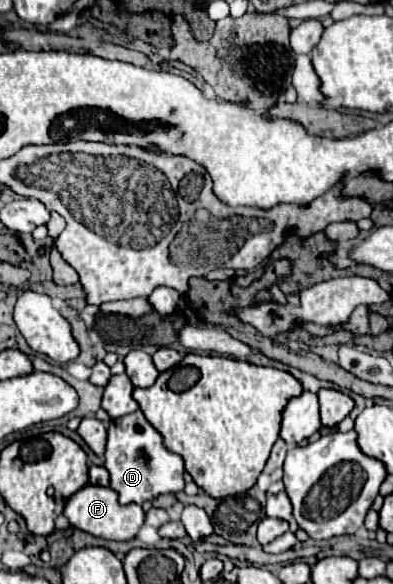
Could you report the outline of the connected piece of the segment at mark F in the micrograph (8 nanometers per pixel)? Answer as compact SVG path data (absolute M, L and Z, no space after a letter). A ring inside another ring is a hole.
M86 485L80 491L76 491L64 507L64 515L68 521L90 535L102 537L102 539L114 539L114 541L128 541L132 539L138 529L144 523L144 511L140 505L130 503L130 505L120 505L118 495L110 487L98 487L98 485Z

